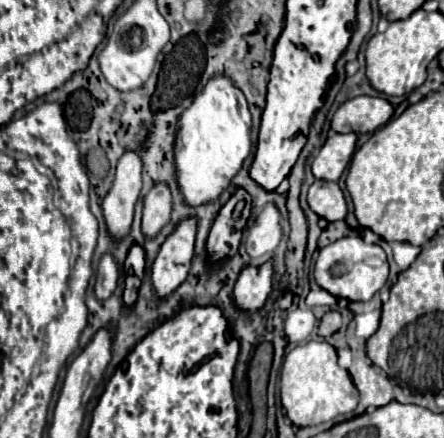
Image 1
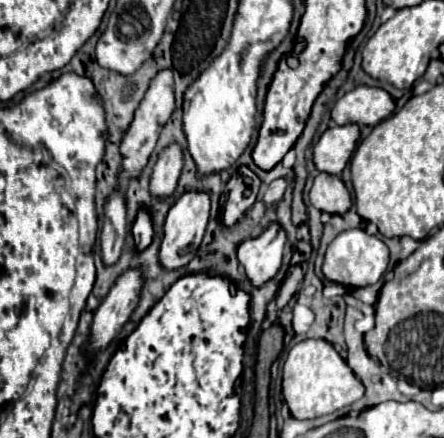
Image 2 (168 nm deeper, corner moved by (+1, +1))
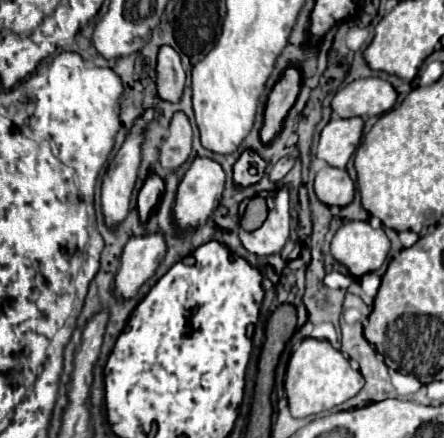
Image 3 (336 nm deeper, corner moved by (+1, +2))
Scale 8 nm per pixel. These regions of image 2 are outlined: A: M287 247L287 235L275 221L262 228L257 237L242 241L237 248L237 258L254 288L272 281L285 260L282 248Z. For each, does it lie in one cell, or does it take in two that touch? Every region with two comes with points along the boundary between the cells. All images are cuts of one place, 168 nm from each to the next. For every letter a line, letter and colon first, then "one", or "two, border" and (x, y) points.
A: one

